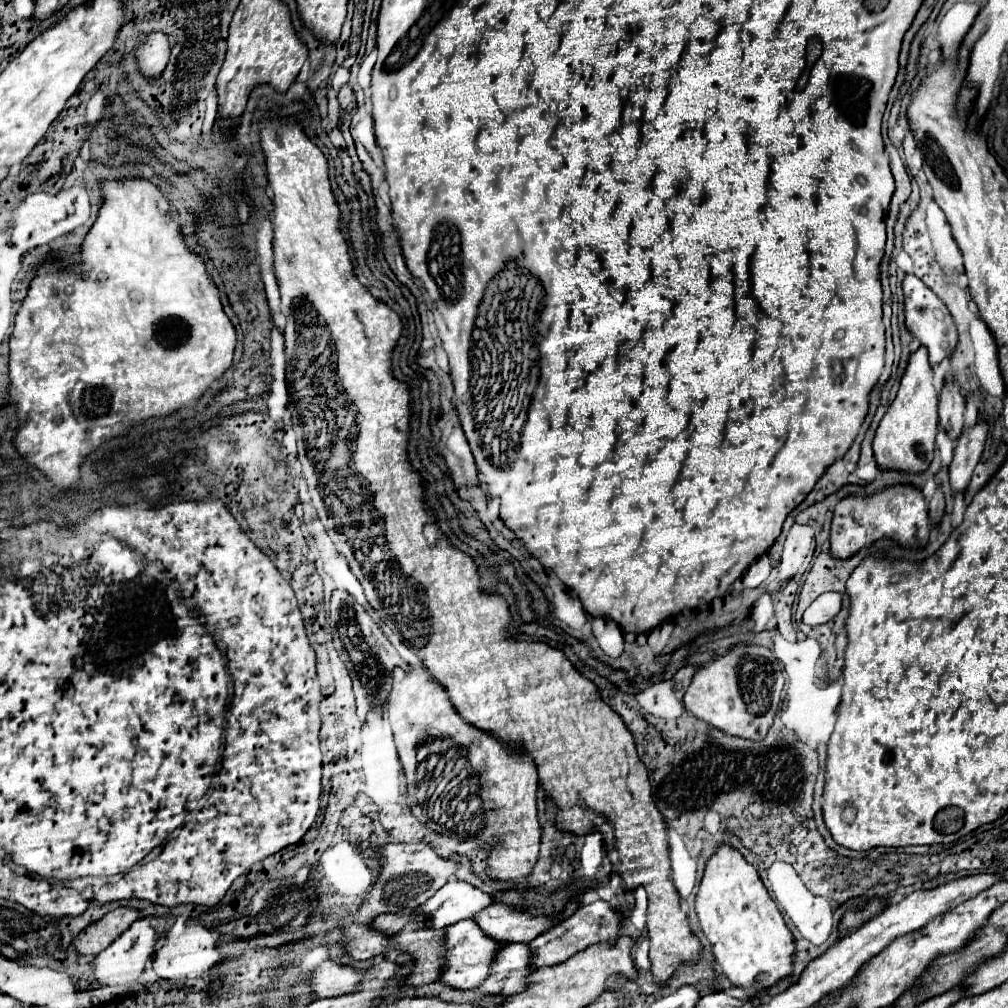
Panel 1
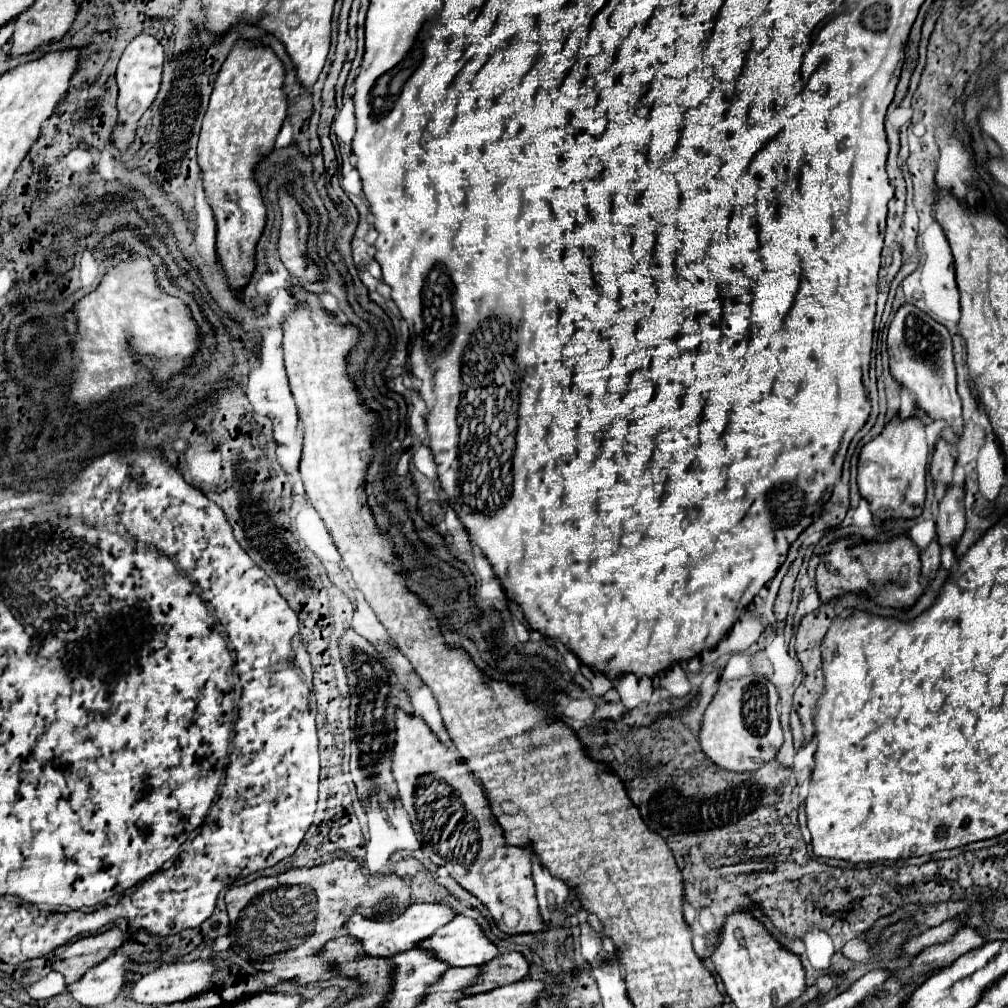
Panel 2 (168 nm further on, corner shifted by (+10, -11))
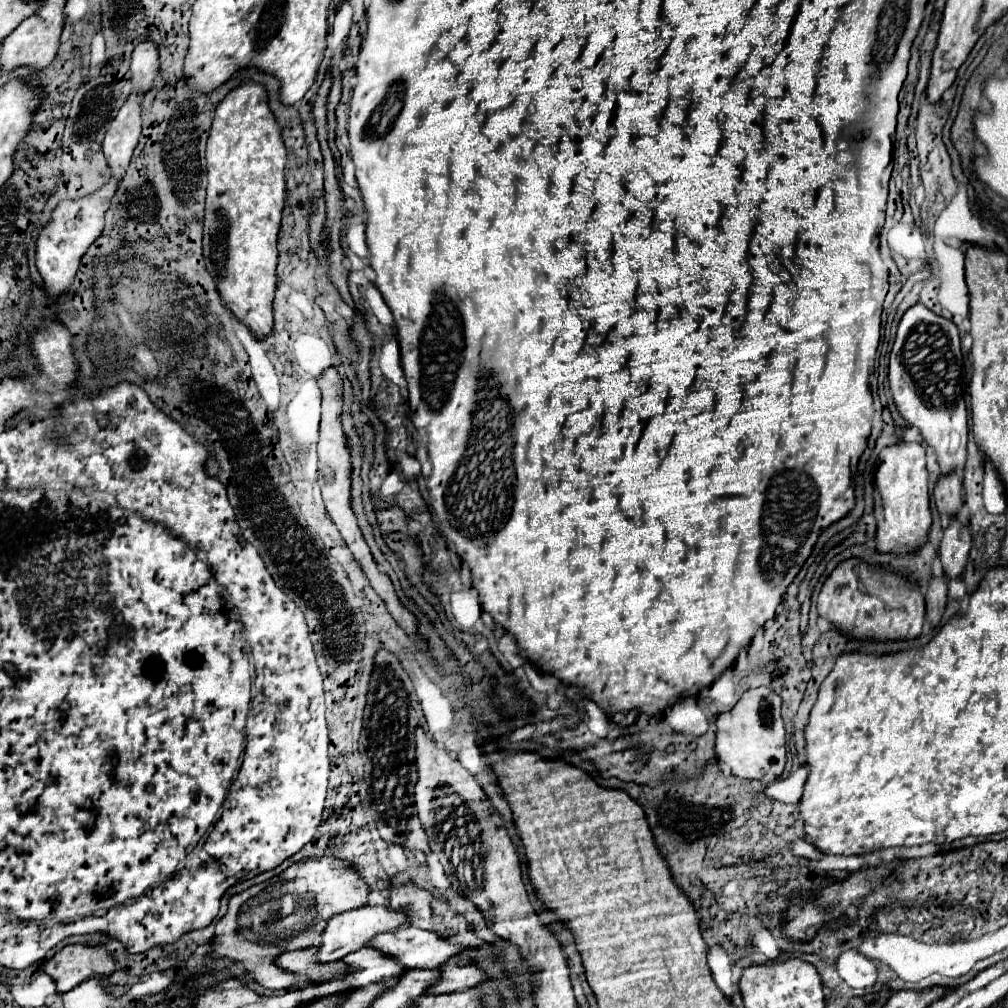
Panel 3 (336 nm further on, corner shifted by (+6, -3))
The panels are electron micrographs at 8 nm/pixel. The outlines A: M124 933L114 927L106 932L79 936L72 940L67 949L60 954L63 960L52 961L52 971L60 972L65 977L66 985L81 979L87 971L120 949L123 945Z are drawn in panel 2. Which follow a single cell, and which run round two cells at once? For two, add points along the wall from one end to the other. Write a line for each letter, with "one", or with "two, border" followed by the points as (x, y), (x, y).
A: one

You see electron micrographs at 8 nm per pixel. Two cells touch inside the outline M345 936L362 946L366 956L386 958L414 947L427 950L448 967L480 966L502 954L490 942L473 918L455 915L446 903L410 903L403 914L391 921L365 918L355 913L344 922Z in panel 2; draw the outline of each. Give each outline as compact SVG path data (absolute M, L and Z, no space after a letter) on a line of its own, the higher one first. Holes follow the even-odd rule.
M410 903L403 914L391 921L365 918L355 913L344 922L345 936L362 946L366 956L386 958L416 947L423 937L428 937L441 926L451 922L456 915L446 903Z
M456 915L451 922L441 926L441 929L435 930L430 936L423 937L417 942L416 948L429 951L439 961L445 962L448 967L481 967L481 963L489 962L502 954L502 950L488 940L481 926L473 918L460 915Z

